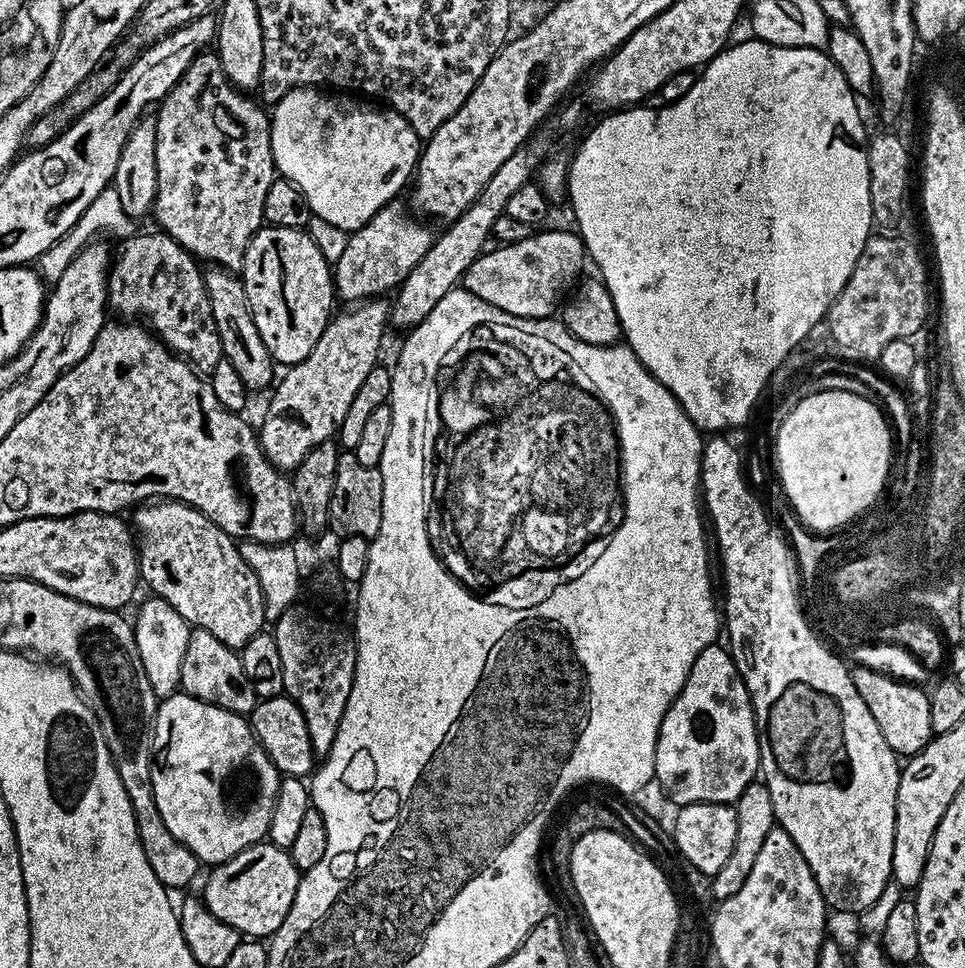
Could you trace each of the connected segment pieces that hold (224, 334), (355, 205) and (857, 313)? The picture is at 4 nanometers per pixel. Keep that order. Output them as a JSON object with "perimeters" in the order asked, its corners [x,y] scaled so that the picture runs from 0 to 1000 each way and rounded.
{"perimeters":[[[[223,275],[212,276],[210,282],[213,304],[218,308],[218,320],[222,320],[222,337],[226,337],[228,342],[232,371],[238,374],[238,378],[242,378],[242,382],[247,382],[251,395],[259,403],[274,401],[278,396],[281,398],[288,380],[275,353],[272,353],[270,346],[267,345],[263,325],[260,324],[259,314],[256,312],[255,295],[252,294],[250,286],[234,277]]],[[[320,89],[317,91],[302,91],[291,103],[285,104],[283,112],[286,113],[281,113],[280,116],[282,126],[282,166],[286,169],[287,179],[293,185],[305,188],[311,193],[313,200],[317,200],[324,224],[337,226],[342,232],[352,235],[360,242],[364,242],[375,233],[379,233],[379,229],[383,229],[383,225],[388,225],[388,221],[392,221],[394,215],[407,210],[413,204],[410,201],[418,196],[419,189],[421,189],[421,194],[424,187],[428,185],[437,156],[437,145],[436,142],[429,138],[425,126],[421,126],[421,122],[417,122],[417,118],[407,116],[405,111],[390,110],[394,112],[380,112],[379,108],[372,107],[369,103],[360,103],[356,99],[360,98],[345,97],[343,94],[333,93],[327,89]]],[[[905,242],[895,252],[895,260],[889,267],[877,295],[864,308],[858,318],[856,336],[862,351],[872,360],[874,371],[884,374],[911,373],[914,362],[927,351],[948,348],[948,343],[962,326],[962,281],[953,260],[941,248],[932,248],[924,242]]]]}

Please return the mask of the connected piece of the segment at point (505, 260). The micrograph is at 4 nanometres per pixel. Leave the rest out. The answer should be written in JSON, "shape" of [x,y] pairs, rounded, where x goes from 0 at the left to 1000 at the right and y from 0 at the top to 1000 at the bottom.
{"shape":[[[565,238],[553,240],[541,250],[517,253],[514,258],[498,261],[481,281],[480,298],[530,326],[548,331],[569,330],[575,318],[577,321],[582,298],[593,287],[600,286],[607,261],[600,241]]]}

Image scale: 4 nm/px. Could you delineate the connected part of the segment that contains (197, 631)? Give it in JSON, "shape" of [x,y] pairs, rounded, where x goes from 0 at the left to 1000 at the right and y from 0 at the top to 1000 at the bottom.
{"shape":[[[199,649],[197,663],[193,663],[187,711],[194,719],[221,727],[230,733],[245,736],[252,741],[261,737],[267,722],[263,717],[263,709],[259,709],[259,700],[255,700],[255,692],[251,692],[248,673],[226,663],[226,659],[218,655],[218,651],[208,649]]]}

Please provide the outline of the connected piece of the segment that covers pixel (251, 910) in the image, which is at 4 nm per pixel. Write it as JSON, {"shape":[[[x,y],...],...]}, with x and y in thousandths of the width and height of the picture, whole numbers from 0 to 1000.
{"shape":[[[280,870],[260,872],[234,890],[219,898],[211,913],[211,935],[234,957],[257,969],[278,969],[292,957],[307,927],[312,900],[305,895],[302,879]]]}

